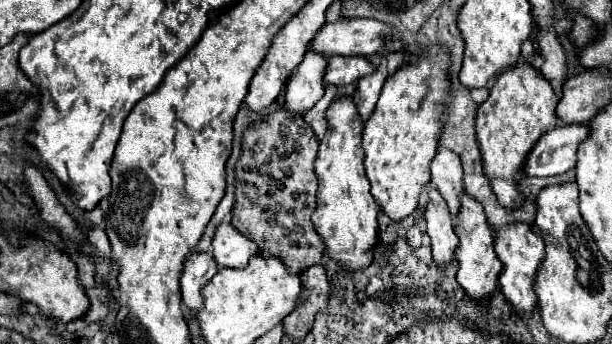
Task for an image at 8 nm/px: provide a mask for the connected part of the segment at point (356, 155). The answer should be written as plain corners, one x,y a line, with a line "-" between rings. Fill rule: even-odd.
384,59
376,69
378,71
374,71
374,75
366,75
358,81
358,89
356,89
358,97
354,97
354,101
352,97
342,97
328,107
326,111
328,131
320,141
318,157
314,163
314,171
318,177
318,193
316,193
318,207
312,215
312,223
316,227
316,233
324,241
326,253
342,269
348,271
360,271
362,267
368,267
374,255
374,245
378,241
378,221
376,221
378,205
370,195
370,183
364,173
364,157
360,147
362,129
364,129
362,121
370,119
376,101
380,97
382,85
388,77

